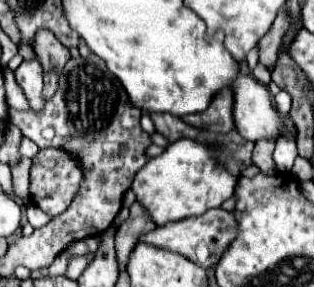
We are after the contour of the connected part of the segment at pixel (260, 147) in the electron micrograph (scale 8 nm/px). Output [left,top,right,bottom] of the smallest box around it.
[253,138,275,174]

